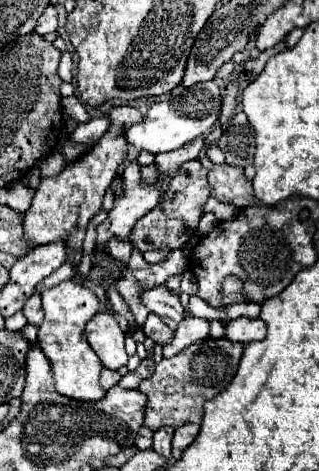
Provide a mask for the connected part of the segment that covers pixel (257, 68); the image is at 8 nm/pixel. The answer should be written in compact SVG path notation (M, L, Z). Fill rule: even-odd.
M280 41L276 47L272 47L272 49L268 49L268 51L262 51L256 59L246 59L244 61L244 69L246 71L250 71L252 75L258 75L262 69L264 69L264 65L268 63L268 59L272 57L272 55L276 55L276 53L280 53L280 51L284 51L286 49L286 41Z

